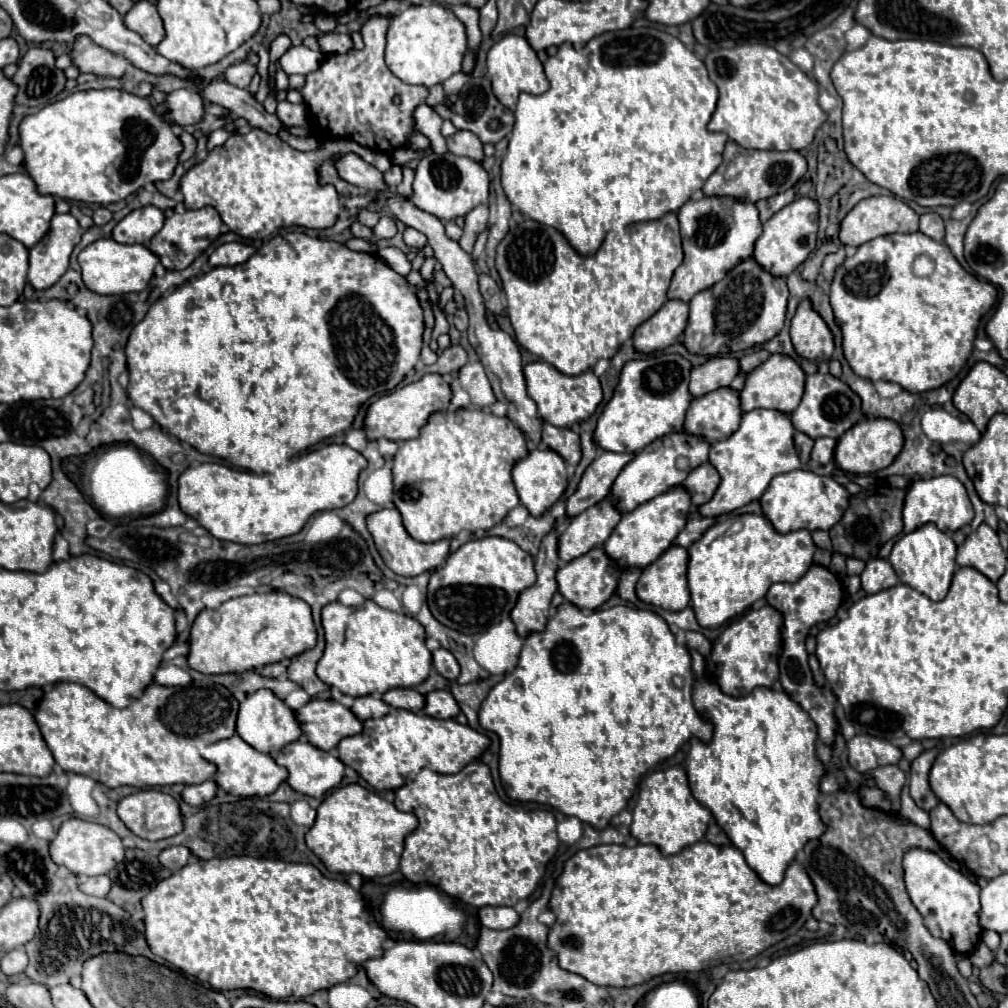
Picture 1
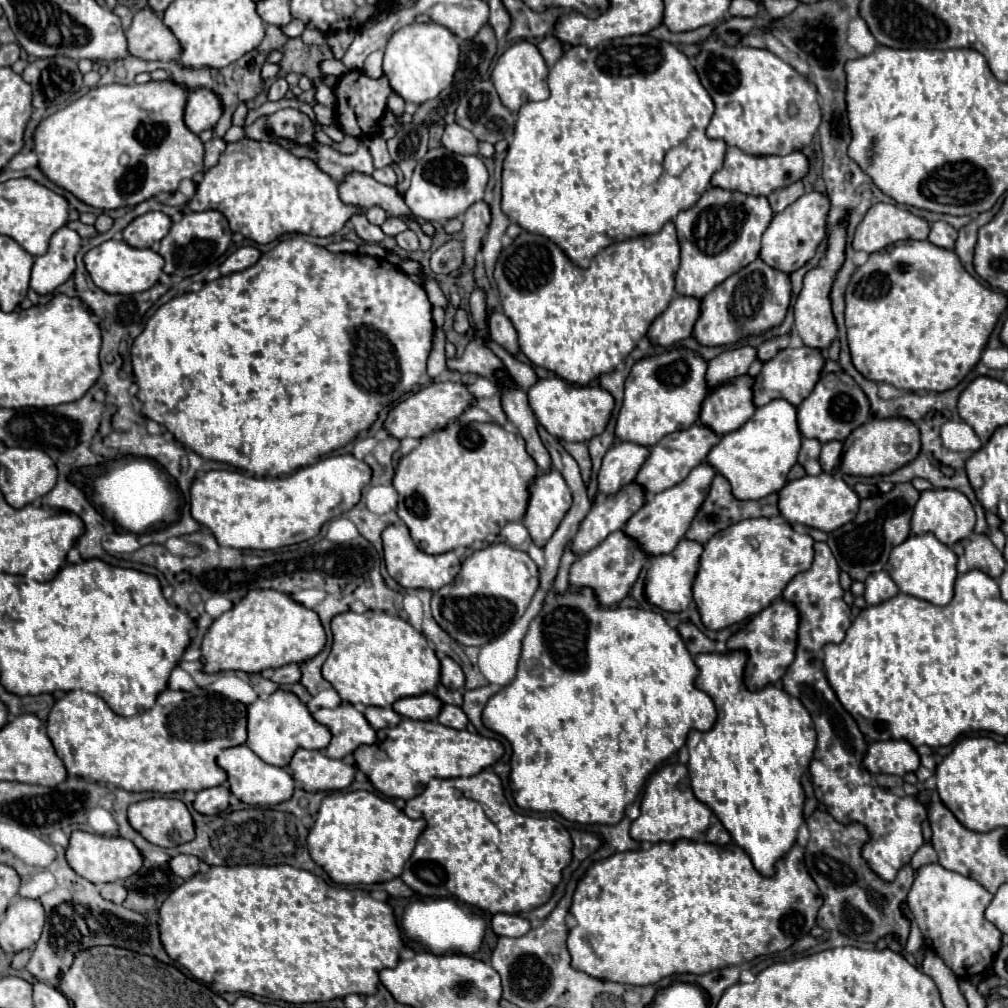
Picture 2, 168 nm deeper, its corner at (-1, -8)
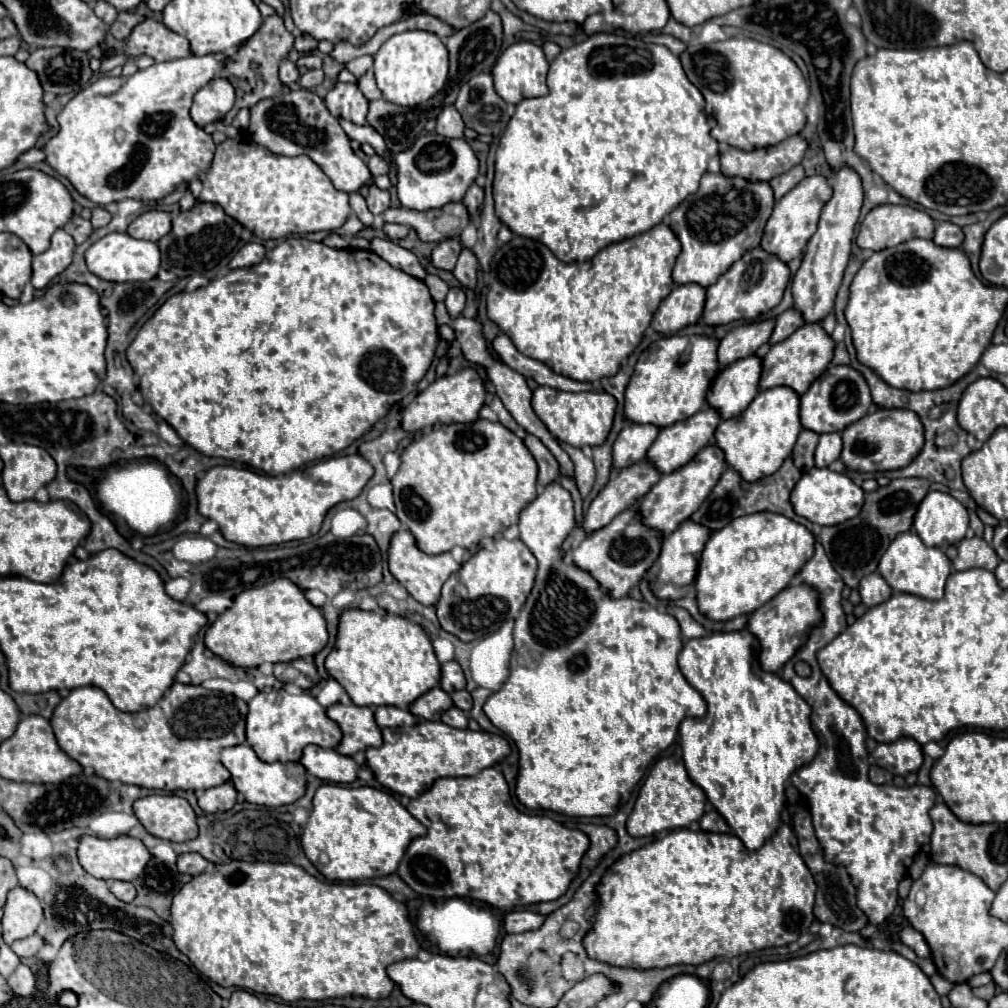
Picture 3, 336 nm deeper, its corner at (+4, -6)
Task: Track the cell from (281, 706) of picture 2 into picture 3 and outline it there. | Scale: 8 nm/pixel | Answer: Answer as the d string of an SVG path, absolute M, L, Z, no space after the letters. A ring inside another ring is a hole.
M285 684L281 690L259 692L249 700L247 714L247 744L265 762L297 762L303 748L317 744L321 748L337 748L343 738L341 728L327 716L327 710L311 692Z

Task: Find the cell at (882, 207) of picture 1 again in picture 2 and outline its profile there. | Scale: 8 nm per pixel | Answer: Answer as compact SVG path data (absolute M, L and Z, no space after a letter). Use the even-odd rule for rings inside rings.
M874 204L856 228L852 248L862 252L878 252L888 244L902 240L926 240L928 222L894 204Z

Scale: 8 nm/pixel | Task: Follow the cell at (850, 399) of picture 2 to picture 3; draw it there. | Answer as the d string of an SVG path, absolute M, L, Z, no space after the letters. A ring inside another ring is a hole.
M829 366L821 378L817 378L809 390L801 396L801 424L807 430L817 434L823 432L841 432L845 426L863 418L873 400L869 394L869 386L861 372L851 366Z

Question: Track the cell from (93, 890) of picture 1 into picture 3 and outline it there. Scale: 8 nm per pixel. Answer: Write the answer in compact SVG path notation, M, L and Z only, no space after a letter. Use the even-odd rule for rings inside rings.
M111 882L111 886L109 886L111 890L113 890L113 894L119 898L119 900L123 900L123 902L131 902L135 896L137 896L137 890L135 890L135 886L133 886L133 882Z

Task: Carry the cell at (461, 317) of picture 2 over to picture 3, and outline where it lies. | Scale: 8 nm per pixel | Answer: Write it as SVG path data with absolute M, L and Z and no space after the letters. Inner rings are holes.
M451 288L449 290L449 294L447 294L447 298L445 298L445 304L447 304L447 310L449 310L449 314L451 314L451 318L457 318L461 312L463 312L463 308L465 308L465 292L463 292L463 288Z

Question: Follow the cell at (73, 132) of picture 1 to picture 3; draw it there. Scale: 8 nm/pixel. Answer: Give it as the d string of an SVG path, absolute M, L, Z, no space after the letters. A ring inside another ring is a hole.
M191 54L179 60L157 62L145 70L137 70L131 76L103 76L95 80L77 96L73 96L57 116L61 128L57 136L53 136L43 148L47 162L61 176L65 176L79 194L97 204L121 202L125 198L161 200L169 196L181 182L193 180L195 176L207 172L211 166L215 154L213 138L191 120L189 108L195 92L219 76L225 68L225 62L227 58L219 58L217 54Z

